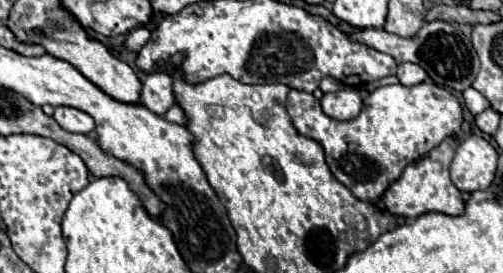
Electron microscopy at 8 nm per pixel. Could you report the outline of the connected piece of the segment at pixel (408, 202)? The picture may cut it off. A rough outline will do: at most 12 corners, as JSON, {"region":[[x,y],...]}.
{"region":[[447,137],[383,195],[401,217],[461,215],[449,179],[457,141]]}

